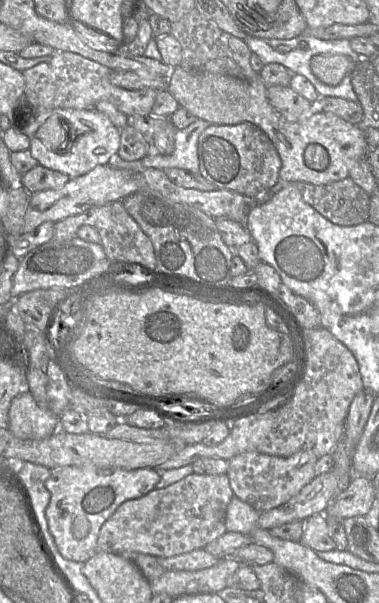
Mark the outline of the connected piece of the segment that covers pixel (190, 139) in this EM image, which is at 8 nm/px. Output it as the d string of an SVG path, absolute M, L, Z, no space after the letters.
M198 119L175 134L175 149L170 155L162 155L153 143L150 153L141 160L126 161L118 155L112 157L108 165L133 172L141 172L146 168L180 168L192 174L199 172L198 140L202 132L211 125L209 121Z

